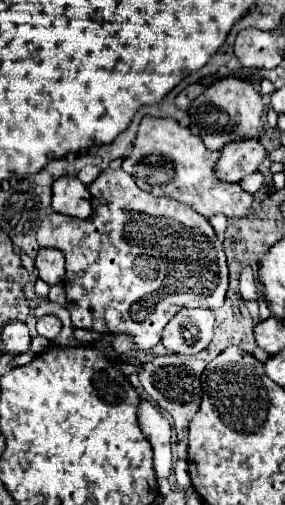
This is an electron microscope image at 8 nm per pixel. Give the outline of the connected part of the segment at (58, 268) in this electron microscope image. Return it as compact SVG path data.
M40 248L36 256L36 268L40 280L46 284L58 284L64 278L64 254L56 248Z

